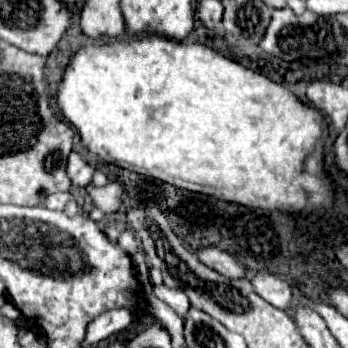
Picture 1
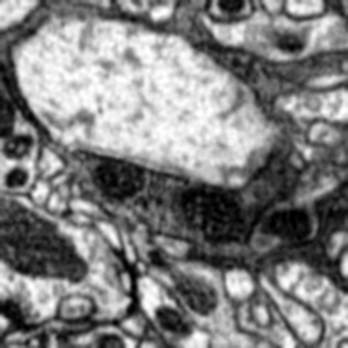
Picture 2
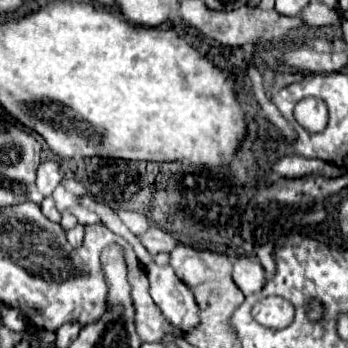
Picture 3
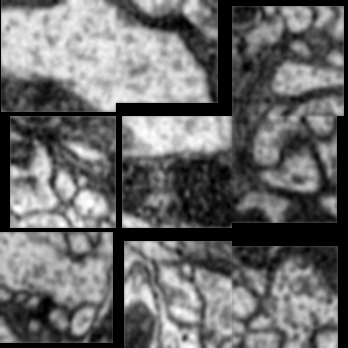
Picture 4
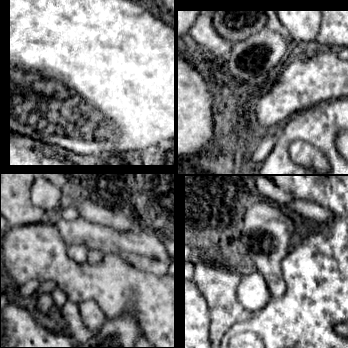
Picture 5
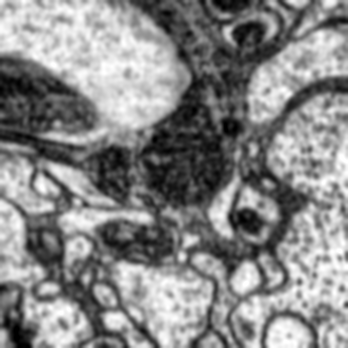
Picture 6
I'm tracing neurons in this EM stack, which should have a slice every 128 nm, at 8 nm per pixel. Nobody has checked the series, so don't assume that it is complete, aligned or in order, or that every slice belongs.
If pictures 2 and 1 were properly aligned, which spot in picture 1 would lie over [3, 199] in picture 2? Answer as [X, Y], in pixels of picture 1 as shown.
[28, 214]

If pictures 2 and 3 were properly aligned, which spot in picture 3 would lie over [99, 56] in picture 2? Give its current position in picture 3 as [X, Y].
[99, 59]

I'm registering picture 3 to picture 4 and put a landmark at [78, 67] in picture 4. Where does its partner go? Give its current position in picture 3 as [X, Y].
[58, 64]

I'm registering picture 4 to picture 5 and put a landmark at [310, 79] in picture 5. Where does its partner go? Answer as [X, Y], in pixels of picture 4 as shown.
[301, 74]

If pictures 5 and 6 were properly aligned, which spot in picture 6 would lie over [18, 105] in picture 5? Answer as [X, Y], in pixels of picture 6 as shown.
[18, 104]

